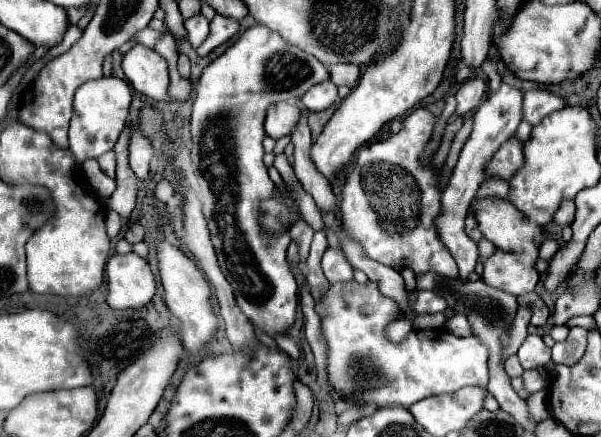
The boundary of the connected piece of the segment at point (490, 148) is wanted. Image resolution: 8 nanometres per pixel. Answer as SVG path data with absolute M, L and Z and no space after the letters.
M503 84L499 86L499 90L489 96L485 102L481 102L481 106L477 108L473 120L473 132L469 136L469 140L465 142L463 150L461 150L461 156L459 156L459 162L453 170L453 176L441 196L441 204L443 204L443 210L441 214L437 216L437 230L439 230L439 238L445 242L445 246L451 250L457 266L459 266L459 278L461 282L467 282L467 276L475 270L475 264L477 264L477 244L465 234L465 216L467 216L467 210L469 210L469 204L471 200L475 198L475 192L477 188L481 186L483 182L483 166L485 162L493 156L493 152L511 136L515 134L519 122L521 122L521 112L523 112L523 92L515 86L509 86L509 84Z

